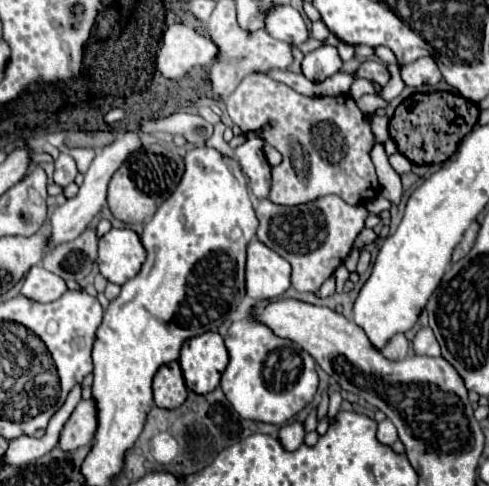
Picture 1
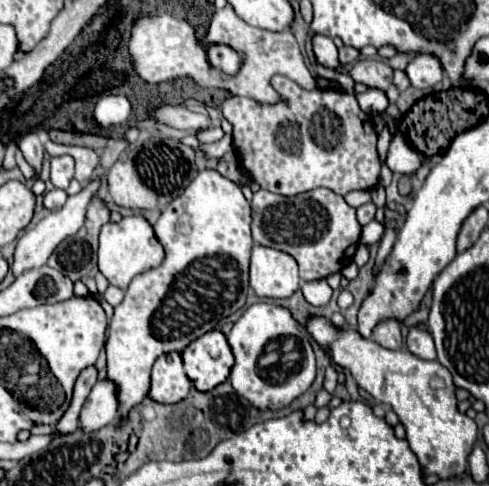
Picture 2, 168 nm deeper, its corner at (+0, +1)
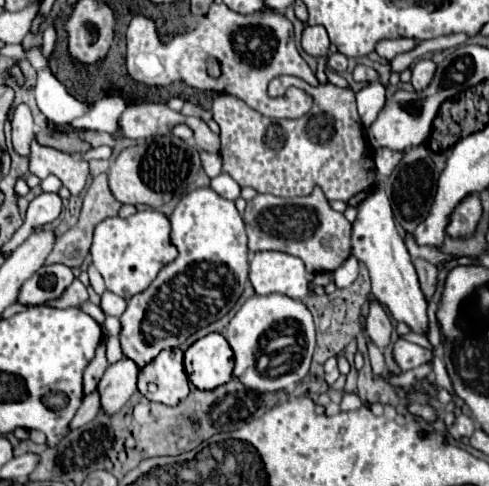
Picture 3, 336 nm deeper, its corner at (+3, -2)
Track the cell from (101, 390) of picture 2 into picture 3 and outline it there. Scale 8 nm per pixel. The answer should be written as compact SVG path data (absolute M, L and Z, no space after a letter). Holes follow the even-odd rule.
M120 359L110 365L96 389L100 393L100 409L106 415L116 415L136 391L136 379L138 367L134 367L130 359Z

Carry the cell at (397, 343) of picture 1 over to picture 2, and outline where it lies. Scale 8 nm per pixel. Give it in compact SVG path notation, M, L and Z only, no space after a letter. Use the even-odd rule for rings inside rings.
M389 318L389 320L381 320L375 328L373 328L373 340L389 350L399 350L403 338L401 338L401 328L399 322Z

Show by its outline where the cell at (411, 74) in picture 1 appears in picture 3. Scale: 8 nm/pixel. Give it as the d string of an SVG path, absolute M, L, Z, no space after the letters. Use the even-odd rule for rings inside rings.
M420 59L412 65L412 85L416 91L422 91L430 85L432 77L436 73L436 63L432 59Z

